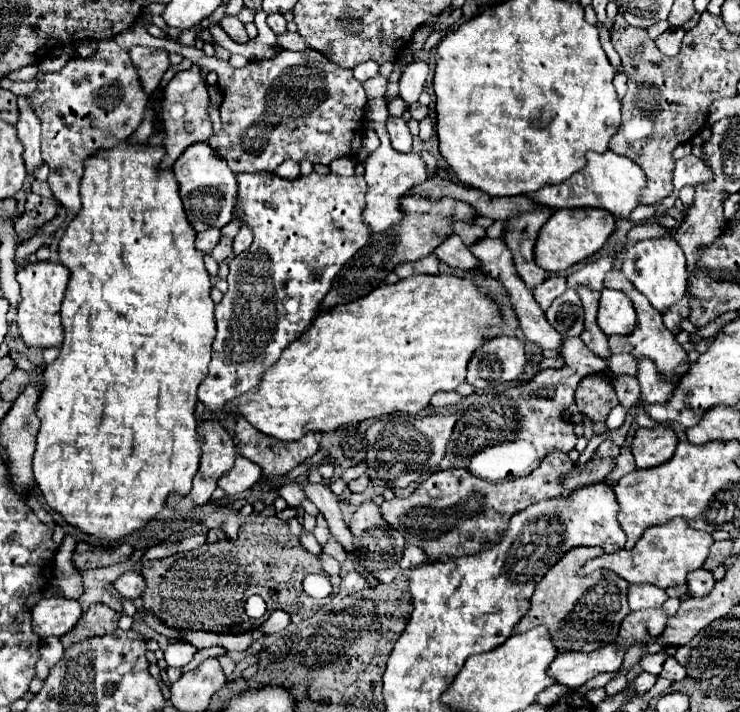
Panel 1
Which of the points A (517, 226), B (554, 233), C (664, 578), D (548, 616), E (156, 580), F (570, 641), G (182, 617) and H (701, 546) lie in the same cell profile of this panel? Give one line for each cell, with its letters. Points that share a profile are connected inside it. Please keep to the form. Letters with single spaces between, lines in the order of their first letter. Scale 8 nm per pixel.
A
B
C H
D F
E G

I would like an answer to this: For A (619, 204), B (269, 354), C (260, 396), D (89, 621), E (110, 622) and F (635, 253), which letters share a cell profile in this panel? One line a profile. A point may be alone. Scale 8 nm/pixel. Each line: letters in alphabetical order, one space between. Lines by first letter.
A
B
C
D E
F

